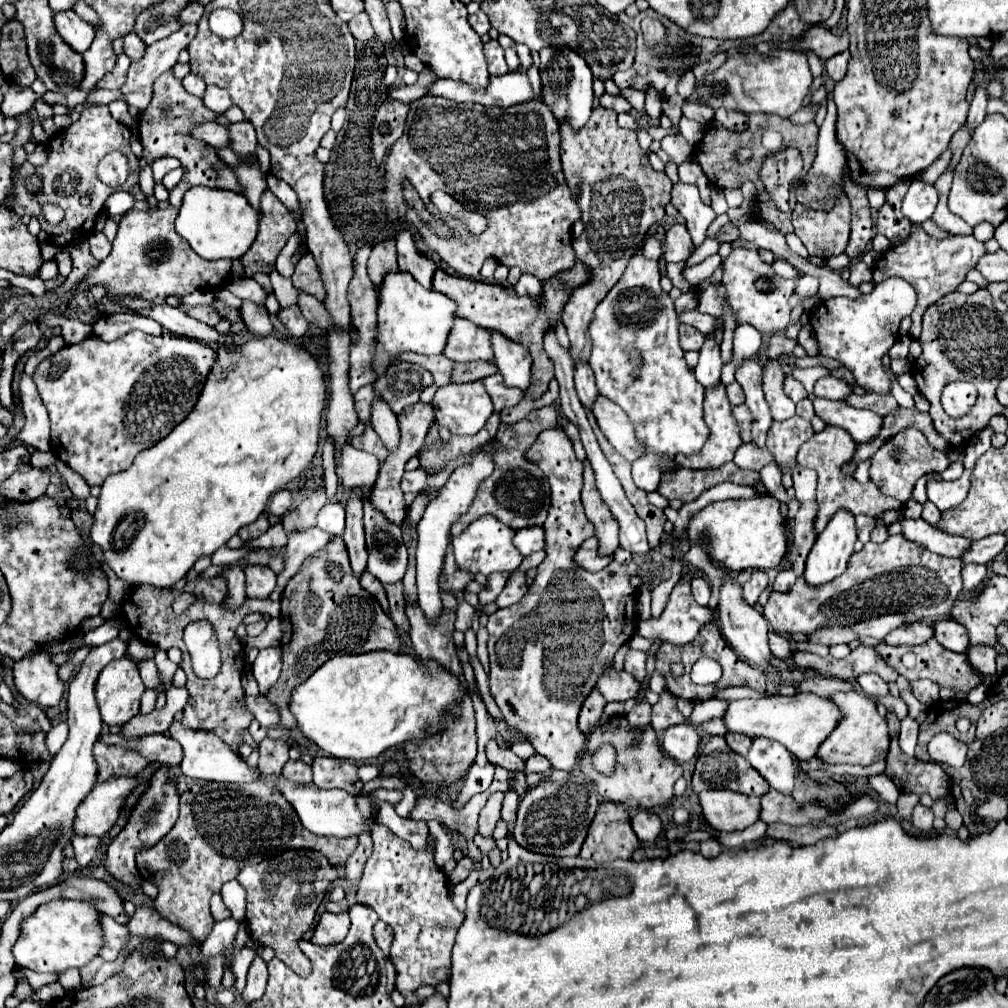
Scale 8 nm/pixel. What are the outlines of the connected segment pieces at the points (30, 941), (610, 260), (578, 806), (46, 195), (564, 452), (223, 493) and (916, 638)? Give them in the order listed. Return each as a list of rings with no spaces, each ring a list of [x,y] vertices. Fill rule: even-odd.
[[[55,900],[41,904],[21,922],[21,934],[13,944],[15,964],[33,972],[63,972],[71,966],[81,968],[93,956],[97,956],[103,942],[97,914],[99,912],[91,902]]]
[[[601,106],[593,110],[591,120],[577,134],[573,134],[569,128],[561,128],[561,164],[563,164],[565,182],[571,188],[571,192],[575,194],[575,202],[581,210],[581,222],[583,222],[583,234],[573,242],[575,260],[581,262],[589,272],[589,280],[573,290],[563,310],[563,322],[567,328],[569,340],[571,340],[573,358],[579,356],[579,360],[587,360],[591,352],[591,340],[587,334],[587,326],[595,316],[595,306],[619,282],[619,278],[625,272],[627,262],[631,260],[635,252],[639,252],[639,246],[643,244],[649,230],[661,224],[661,220],[665,218],[665,206],[669,204],[669,192],[671,192],[673,182],[665,174],[655,172],[649,166],[647,154],[639,148],[637,132],[619,128],[617,112],[611,112]]]
[[[543,780],[537,786],[529,788],[527,794],[521,798],[513,838],[517,840],[519,846],[537,854],[577,856],[597,806],[599,794],[595,792],[595,786],[587,780],[577,782]]]
[[[99,104],[99,106],[91,106],[91,108],[85,108],[83,114],[81,114],[81,120],[73,122],[67,130],[59,132],[57,136],[51,138],[49,142],[49,160],[47,164],[43,164],[41,168],[33,168],[31,162],[25,162],[23,166],[23,172],[19,174],[19,180],[15,180],[15,212],[19,216],[23,214],[35,214],[41,222],[41,228],[51,236],[51,240],[59,246],[75,240],[75,238],[85,238],[93,232],[93,224],[95,224],[95,218],[99,216],[99,212],[103,210],[103,204],[107,200],[109,194],[113,194],[115,190],[101,184],[101,180],[97,178],[97,164],[99,164],[99,158],[103,158],[107,152],[111,150],[119,150],[119,152],[125,152],[125,156],[129,158],[131,162],[131,168],[135,168],[135,174],[129,178],[129,182],[125,182],[121,186],[121,190],[129,190],[133,184],[139,182],[139,160],[133,156],[133,152],[129,150],[129,138],[131,138],[131,132],[127,126],[123,126],[121,122],[117,122],[109,108],[105,104]],[[31,174],[37,174],[41,180],[43,180],[43,186],[39,192],[29,192],[27,186],[25,186],[25,178],[31,176]],[[85,192],[91,192],[91,204],[85,208],[79,204],[79,198],[85,194]],[[43,204],[55,204],[59,208],[63,208],[65,212],[65,218],[53,226],[45,220],[43,212],[41,212],[41,206]]]
[[[551,428],[543,430],[531,450],[527,452],[527,458],[533,460],[543,474],[547,476],[551,484],[551,508],[549,516],[543,524],[547,534],[545,552],[547,558],[537,568],[537,578],[529,586],[527,594],[521,598],[521,602],[511,604],[503,610],[497,610],[489,616],[487,632],[489,632],[489,660],[491,660],[491,694],[497,702],[497,706],[503,712],[505,722],[515,730],[527,736],[527,742],[533,744],[535,752],[545,756],[553,768],[573,772],[579,764],[581,754],[585,752],[585,734],[577,728],[579,710],[585,702],[585,698],[593,692],[597,686],[597,680],[603,676],[605,668],[613,664],[615,652],[629,642],[637,628],[637,612],[635,612],[635,594],[637,590],[629,584],[631,576],[639,574],[637,562],[631,562],[629,566],[621,566],[617,562],[611,562],[607,568],[599,572],[587,572],[583,568],[575,568],[573,554],[577,552],[579,544],[593,534],[595,528],[591,528],[591,522],[587,520],[583,506],[581,506],[581,486],[583,486],[583,464],[575,458],[573,444],[563,428]]]
[[[275,336],[251,338],[237,350],[219,348],[219,352],[219,362],[193,412],[159,444],[139,452],[127,470],[107,476],[101,486],[91,540],[101,548],[105,564],[129,586],[173,586],[201,556],[211,556],[239,528],[257,520],[269,496],[297,478],[317,452],[325,374],[315,358]]]
[[[911,622],[911,624],[905,624],[903,628],[897,628],[891,634],[887,634],[885,642],[891,646],[901,646],[901,644],[913,646],[913,644],[923,644],[929,638],[933,638],[931,626],[927,626],[923,622]]]

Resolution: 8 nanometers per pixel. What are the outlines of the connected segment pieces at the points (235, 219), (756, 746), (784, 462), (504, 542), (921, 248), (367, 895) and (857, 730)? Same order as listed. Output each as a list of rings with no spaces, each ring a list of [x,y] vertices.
[[[195,186],[185,192],[179,216],[175,220],[175,230],[183,236],[189,246],[205,260],[221,258],[241,258],[253,244],[257,236],[257,212],[251,208],[245,196],[231,190],[215,190],[205,186]]]
[[[753,740],[747,760],[769,782],[773,790],[785,796],[793,794],[797,760],[779,742]]]
[[[793,416],[783,422],[773,422],[767,432],[767,450],[773,454],[781,472],[795,470],[795,456],[803,442],[813,436],[811,422]]]
[[[483,516],[475,522],[469,524],[469,528],[461,534],[453,538],[453,552],[455,552],[455,562],[459,570],[471,572],[471,574],[493,574],[493,572],[513,572],[515,568],[521,566],[523,556],[519,554],[519,550],[511,544],[515,530],[507,528],[505,524],[499,524],[499,520],[495,520],[495,516]]]
[[[913,228],[913,234],[911,238],[901,244],[901,246],[895,246],[895,248],[889,248],[885,254],[879,256],[879,260],[875,262],[875,268],[873,268],[873,282],[881,282],[885,278],[891,278],[891,276],[899,276],[903,280],[907,280],[915,292],[917,292],[917,306],[911,314],[913,318],[913,324],[911,324],[911,330],[909,334],[913,338],[919,338],[921,334],[921,320],[923,320],[923,312],[935,304],[939,298],[943,298],[945,294],[953,292],[957,288],[959,282],[963,282],[965,274],[975,268],[977,260],[985,254],[985,246],[983,242],[975,240],[975,236],[967,234],[967,236],[949,236],[945,240],[937,240],[933,236],[929,236],[923,228]]]
[[[373,824],[371,838],[373,838],[373,852],[365,864],[365,872],[359,882],[359,890],[355,898],[359,904],[371,906],[379,914],[379,918],[393,928],[395,940],[391,946],[391,962],[395,964],[395,970],[397,970],[397,990],[405,996],[407,1004],[419,1004],[421,1000],[413,996],[415,988],[423,984],[439,984],[441,980],[449,978],[451,948],[455,942],[455,934],[463,924],[465,914],[459,912],[455,904],[449,900],[451,896],[447,888],[447,876],[435,864],[433,852],[415,852],[411,844],[395,836],[383,824]]]
[[[835,692],[829,700],[841,710],[841,720],[827,740],[817,750],[817,760],[821,764],[859,764],[869,766],[887,756],[889,732],[887,722],[877,712],[877,704],[867,698],[863,692]]]

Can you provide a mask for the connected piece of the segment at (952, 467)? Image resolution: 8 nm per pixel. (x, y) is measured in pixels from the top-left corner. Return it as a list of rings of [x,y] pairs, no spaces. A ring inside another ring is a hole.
[[[955,462],[949,465],[949,467],[944,470],[940,475],[946,481],[953,481],[962,475],[964,471],[964,466],[961,462]]]

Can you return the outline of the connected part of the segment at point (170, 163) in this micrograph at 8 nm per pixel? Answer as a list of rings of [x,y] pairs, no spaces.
[[[159,158],[159,160],[155,160],[155,162],[153,162],[155,182],[159,184],[167,172],[171,172],[171,170],[175,170],[175,168],[179,168],[179,166],[181,166],[181,164],[179,164],[179,160],[175,160],[175,158]]]

